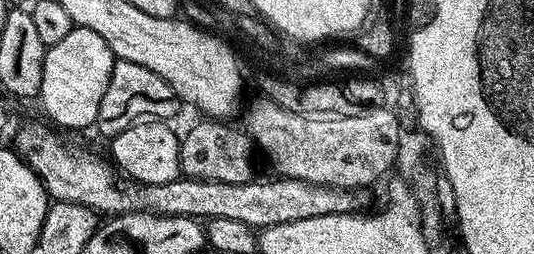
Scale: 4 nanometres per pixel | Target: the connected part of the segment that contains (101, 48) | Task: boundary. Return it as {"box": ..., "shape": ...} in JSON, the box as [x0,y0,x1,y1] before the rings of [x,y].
{"box":[37,27,115,128],"shape":[[[74,27],[68,37],[47,47],[44,57],[44,81],[40,81],[40,93],[37,96],[46,110],[45,118],[59,128],[93,128],[97,124],[100,101],[104,101],[104,89],[108,89],[115,62],[112,49],[108,49],[108,41],[92,33],[92,29],[83,27]]]}

